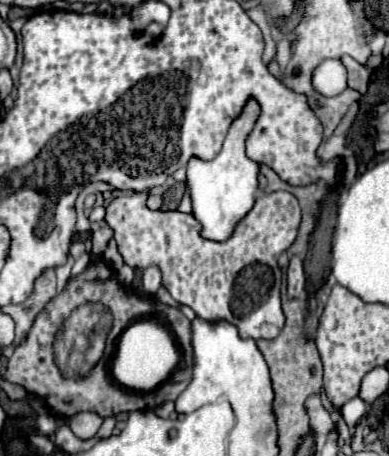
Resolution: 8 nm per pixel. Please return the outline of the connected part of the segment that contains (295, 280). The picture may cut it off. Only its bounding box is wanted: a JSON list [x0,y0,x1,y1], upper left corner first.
[288,256,306,298]

